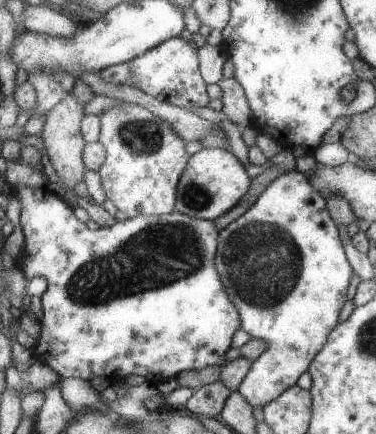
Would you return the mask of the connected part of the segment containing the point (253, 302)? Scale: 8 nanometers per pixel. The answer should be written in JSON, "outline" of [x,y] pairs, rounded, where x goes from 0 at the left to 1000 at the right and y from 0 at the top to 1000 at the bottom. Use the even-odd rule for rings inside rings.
{"outline":[[[787,392],[723,417],[644,500],[582,532],[574,615],[606,680],[638,712],[646,760],[670,779],[713,790],[713,804],[676,829],[665,859],[633,896],[665,933],[702,940],[793,882],[867,795],[878,763],[899,749],[904,717],[926,694],[926,661],[944,624],[904,551],[899,516],[872,482],[870,459],[835,435],[814,401]]]}

